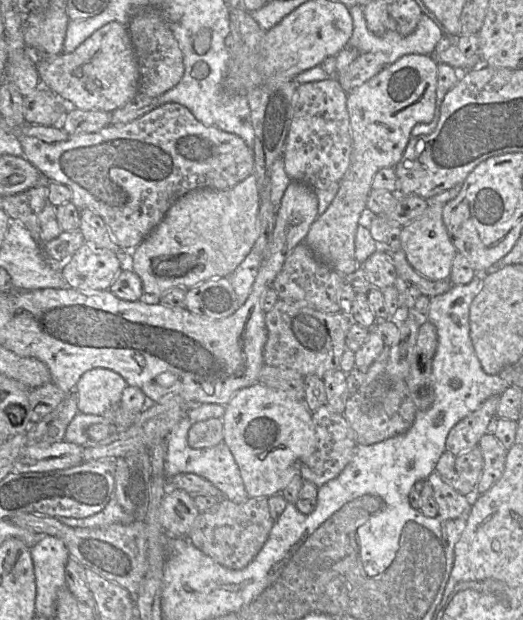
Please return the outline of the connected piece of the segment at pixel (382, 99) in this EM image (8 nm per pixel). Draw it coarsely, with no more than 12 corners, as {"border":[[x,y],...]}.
{"border":[[407,54],[347,93],[350,165],[304,243],[345,278],[372,180],[436,106],[438,63]]}

